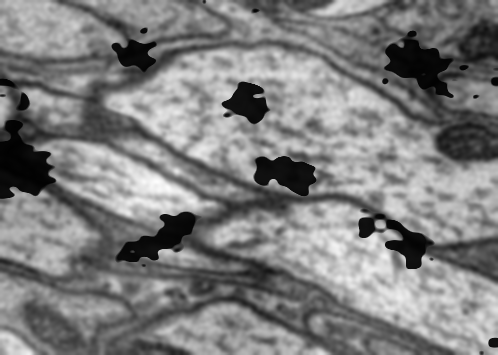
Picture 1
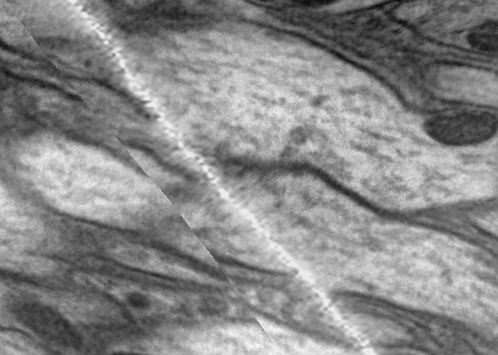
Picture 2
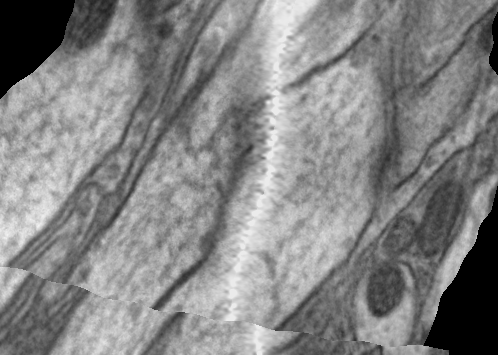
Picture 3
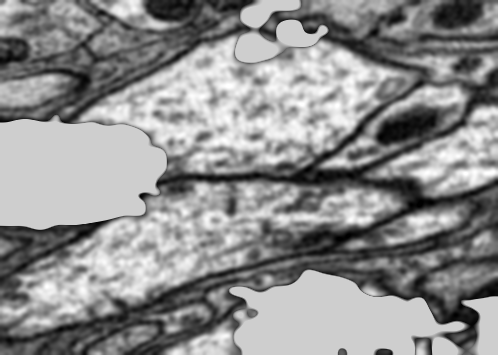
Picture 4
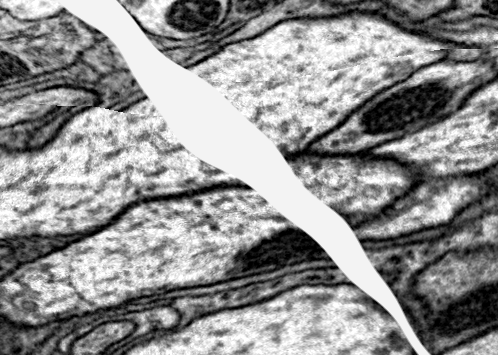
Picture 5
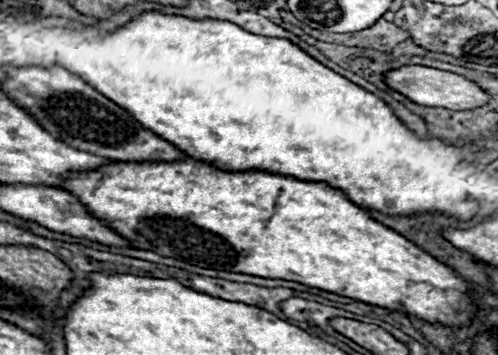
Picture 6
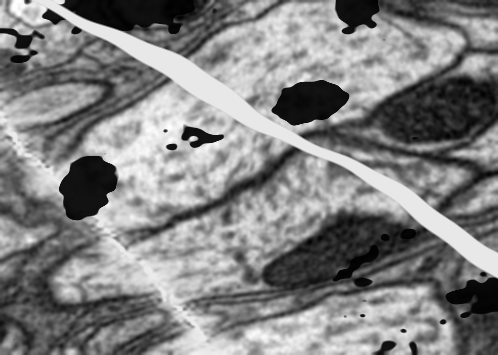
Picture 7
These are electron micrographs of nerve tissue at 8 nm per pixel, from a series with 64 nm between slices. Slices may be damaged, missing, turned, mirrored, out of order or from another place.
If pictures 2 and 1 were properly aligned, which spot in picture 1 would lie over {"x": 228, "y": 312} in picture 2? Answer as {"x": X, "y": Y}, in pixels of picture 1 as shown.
{"x": 221, "y": 291}

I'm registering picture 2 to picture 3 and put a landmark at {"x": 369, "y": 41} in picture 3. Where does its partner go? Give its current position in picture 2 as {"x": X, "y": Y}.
{"x": 92, "y": 69}

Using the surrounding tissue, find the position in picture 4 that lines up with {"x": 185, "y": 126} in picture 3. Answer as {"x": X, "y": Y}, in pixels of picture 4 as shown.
{"x": 293, "y": 237}

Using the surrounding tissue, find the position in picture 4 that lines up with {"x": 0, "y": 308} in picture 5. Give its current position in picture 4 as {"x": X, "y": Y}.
{"x": 16, "y": 309}

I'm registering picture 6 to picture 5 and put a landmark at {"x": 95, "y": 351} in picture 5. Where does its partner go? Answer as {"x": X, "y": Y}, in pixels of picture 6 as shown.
{"x": 387, "y": 354}

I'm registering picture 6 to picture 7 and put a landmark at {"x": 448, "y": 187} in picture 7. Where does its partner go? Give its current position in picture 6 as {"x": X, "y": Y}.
{"x": 76, "y": 194}

